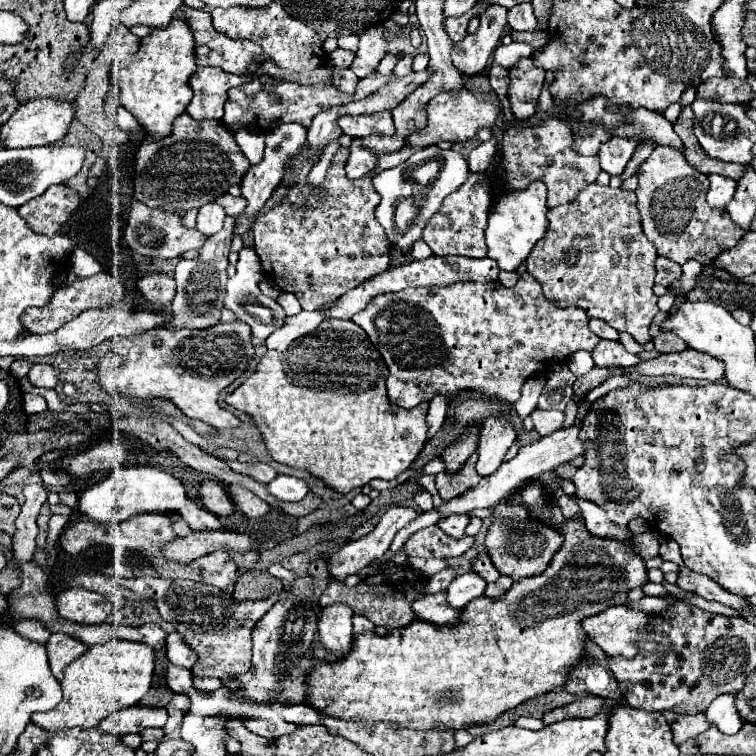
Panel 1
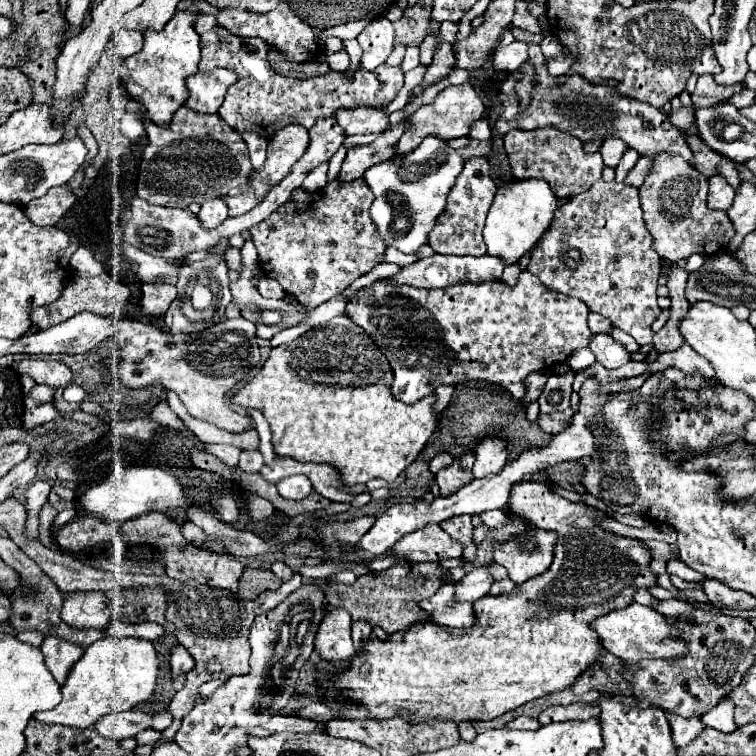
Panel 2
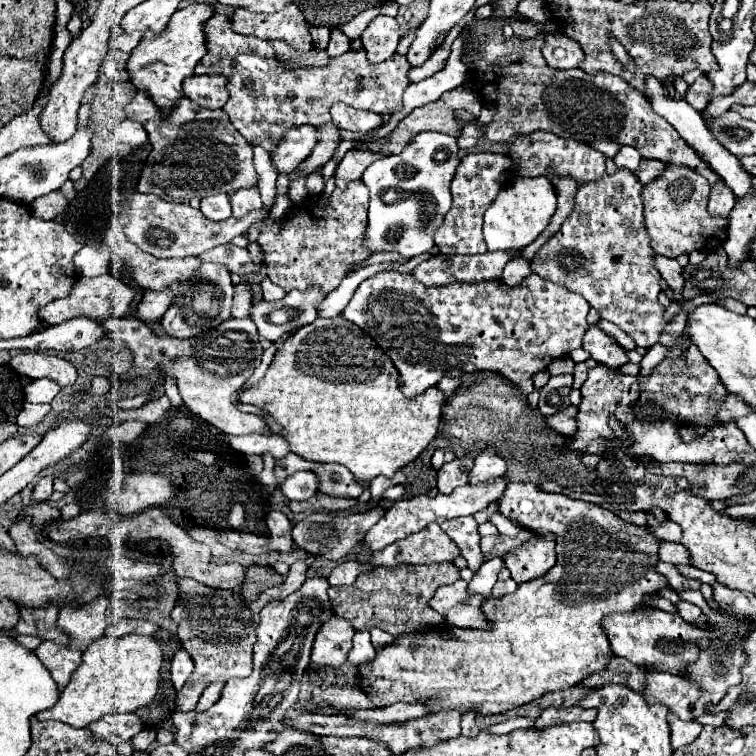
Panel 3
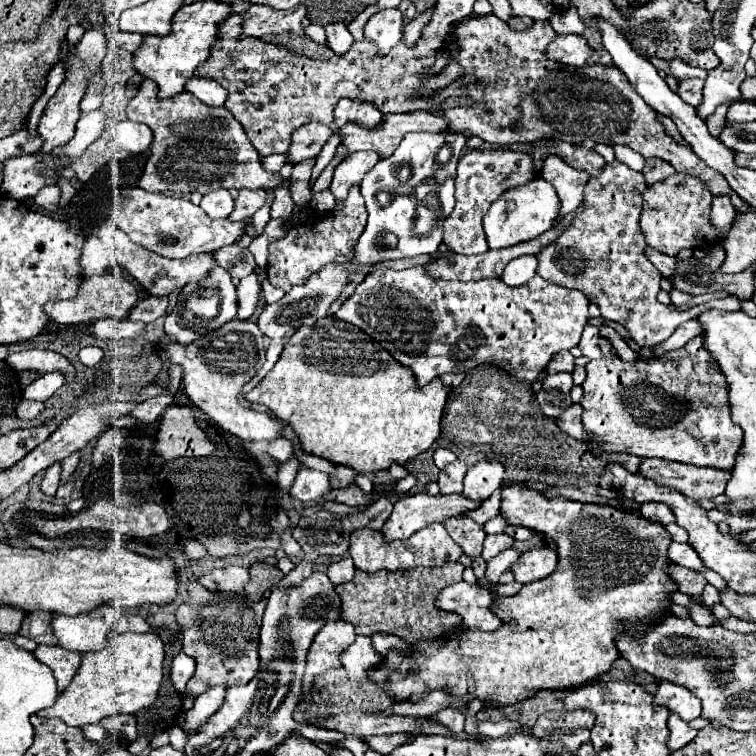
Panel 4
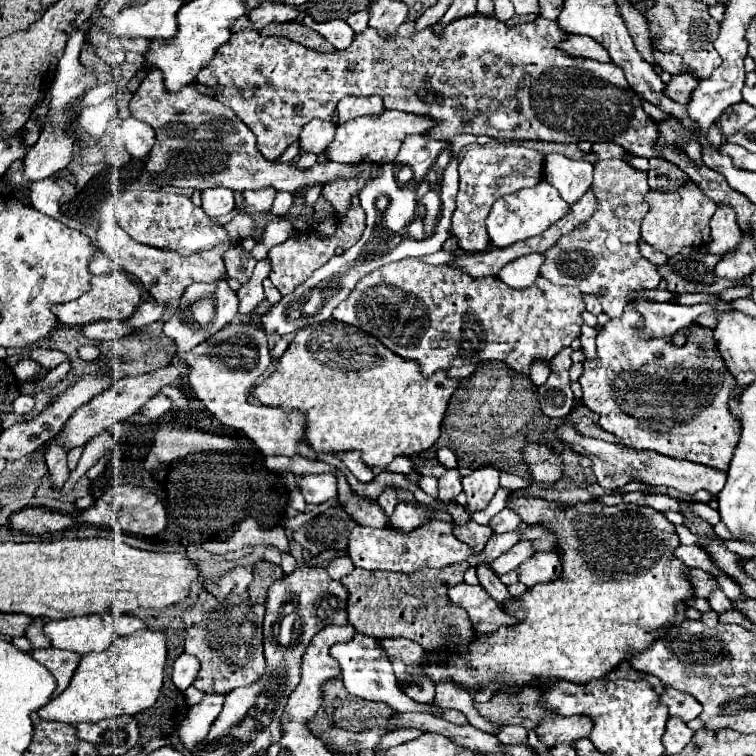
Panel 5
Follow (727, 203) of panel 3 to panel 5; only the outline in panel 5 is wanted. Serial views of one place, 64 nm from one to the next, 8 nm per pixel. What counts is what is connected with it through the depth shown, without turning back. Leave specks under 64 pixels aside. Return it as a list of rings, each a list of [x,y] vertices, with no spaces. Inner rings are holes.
[[[720,204],[710,220],[712,228],[712,242],[708,244],[710,254],[724,256],[728,250],[734,250],[736,244],[742,240],[742,230],[736,222],[736,214],[730,206]]]

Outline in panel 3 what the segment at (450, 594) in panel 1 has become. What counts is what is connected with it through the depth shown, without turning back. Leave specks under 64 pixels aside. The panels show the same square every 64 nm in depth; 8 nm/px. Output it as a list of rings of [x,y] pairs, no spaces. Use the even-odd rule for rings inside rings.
[[[492,558],[492,560],[486,560],[480,568],[478,568],[478,572],[472,576],[472,580],[468,582],[468,594],[472,594],[472,596],[476,596],[476,594],[480,594],[480,596],[490,596],[490,590],[492,590],[492,586],[496,584],[496,580],[498,580],[498,572],[500,572],[500,568],[504,566],[504,560],[502,558]]]

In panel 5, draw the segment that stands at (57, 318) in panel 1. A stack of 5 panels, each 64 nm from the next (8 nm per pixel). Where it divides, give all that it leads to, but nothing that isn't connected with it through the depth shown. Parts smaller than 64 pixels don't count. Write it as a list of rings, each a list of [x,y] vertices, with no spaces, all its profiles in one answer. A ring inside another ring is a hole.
[[[108,272],[90,278],[90,290],[80,298],[64,304],[56,304],[50,310],[64,326],[86,326],[88,322],[96,320],[128,320],[134,308],[140,304],[140,290],[122,274],[122,272]]]

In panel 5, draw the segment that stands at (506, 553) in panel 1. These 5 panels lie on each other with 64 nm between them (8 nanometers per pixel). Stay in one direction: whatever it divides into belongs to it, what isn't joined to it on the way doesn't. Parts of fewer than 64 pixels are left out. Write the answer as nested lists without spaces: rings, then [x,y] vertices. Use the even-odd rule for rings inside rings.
[[[554,550],[552,552],[536,552],[526,562],[522,562],[516,572],[518,572],[518,580],[530,588],[540,582],[556,580],[562,572],[562,562],[560,562],[558,552],[554,552]]]

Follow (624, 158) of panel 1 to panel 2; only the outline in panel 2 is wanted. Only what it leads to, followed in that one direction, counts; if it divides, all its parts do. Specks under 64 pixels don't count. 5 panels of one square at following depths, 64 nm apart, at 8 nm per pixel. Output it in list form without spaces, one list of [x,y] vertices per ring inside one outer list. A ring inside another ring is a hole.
[[[608,138],[604,140],[602,148],[600,148],[600,154],[604,158],[604,166],[610,166],[610,168],[616,168],[624,156],[624,152],[628,150],[628,144],[620,138]]]

